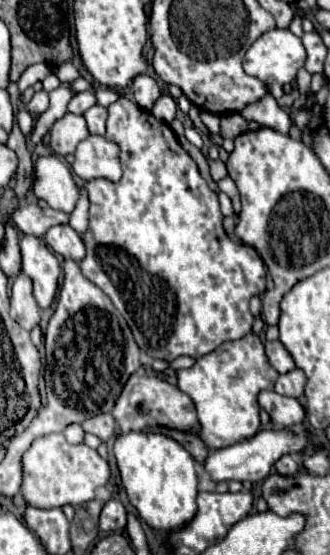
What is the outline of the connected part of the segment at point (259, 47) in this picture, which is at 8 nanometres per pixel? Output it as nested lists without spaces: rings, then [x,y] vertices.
[[[272,29],[266,31],[248,51],[244,57],[244,71],[258,77],[260,81],[266,83],[268,91],[276,99],[284,95],[284,83],[292,83],[296,79],[296,73],[300,67],[304,67],[306,61],[306,49],[290,29]]]

